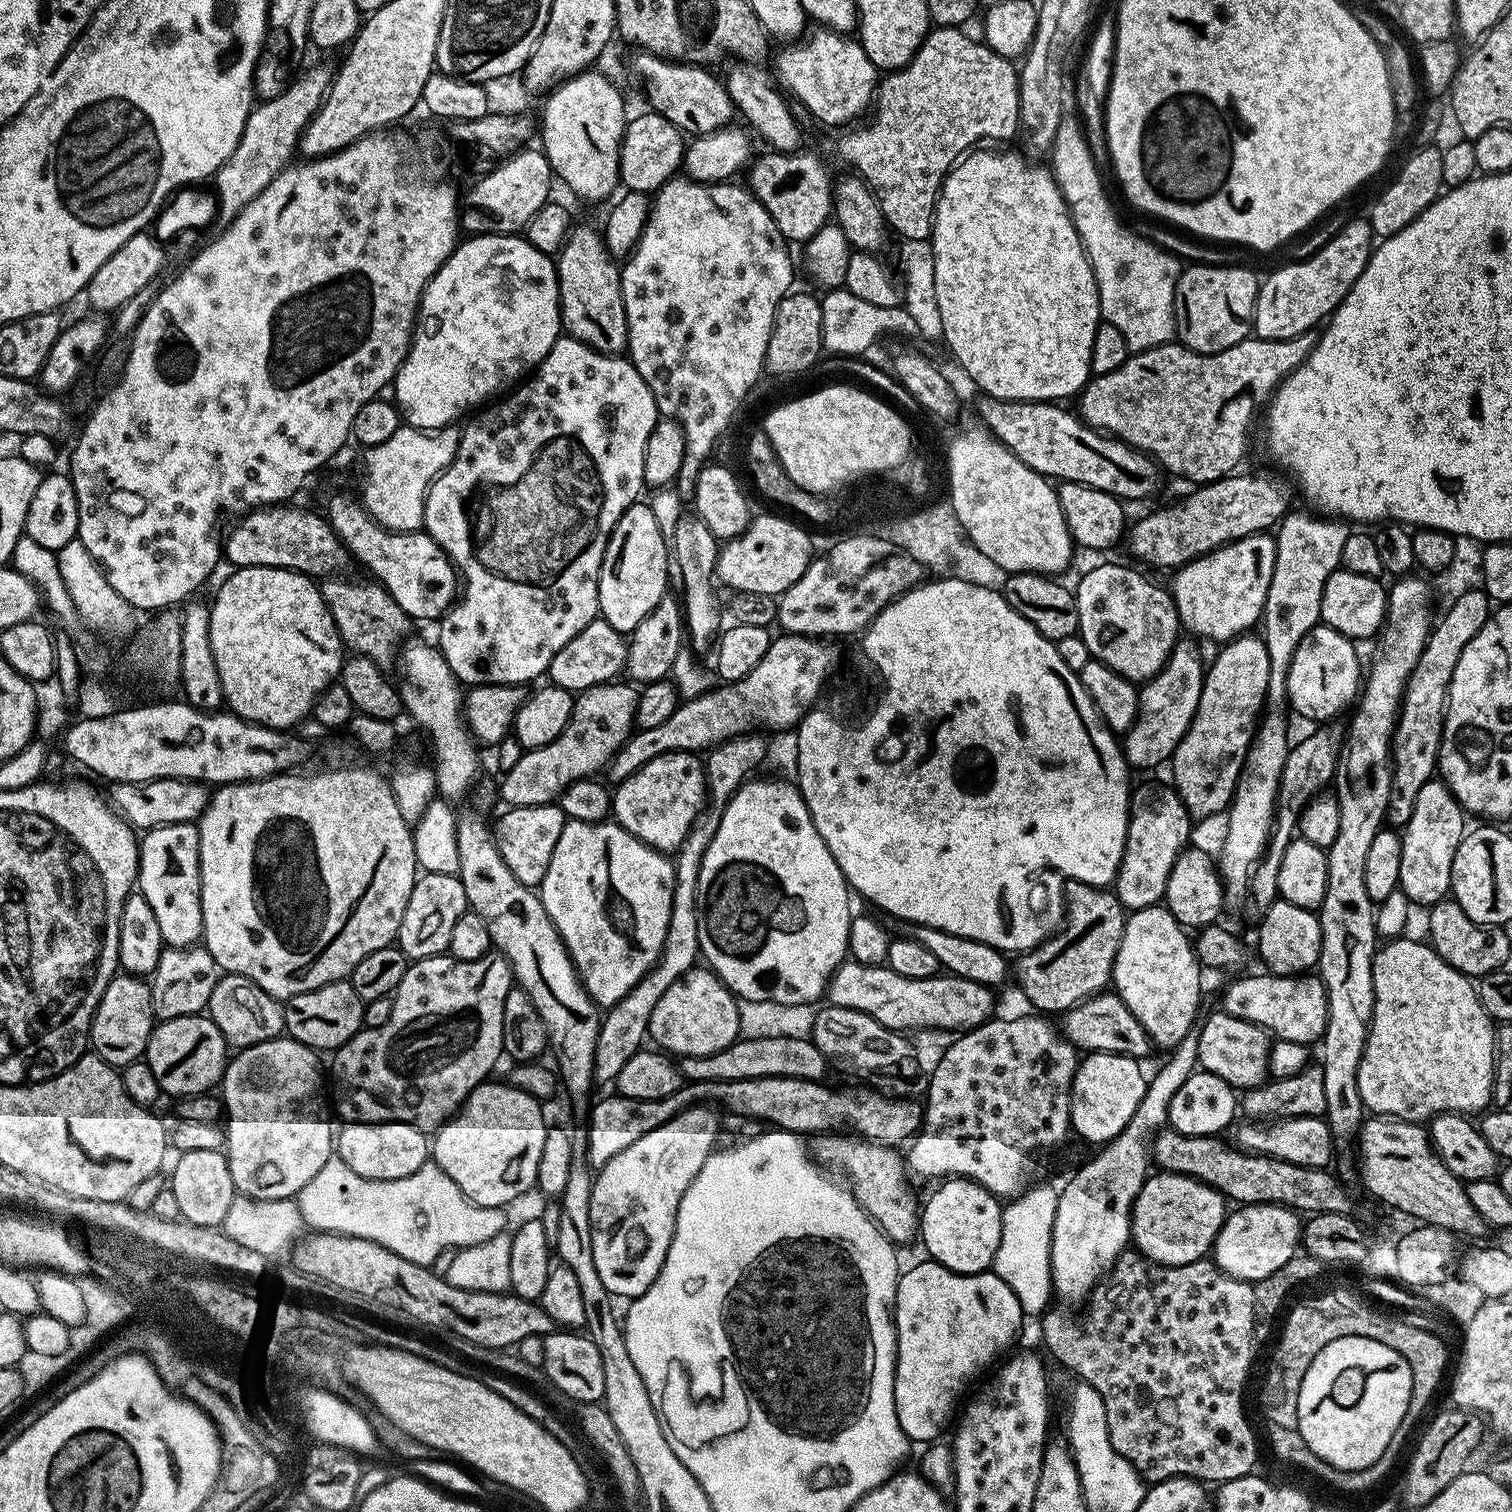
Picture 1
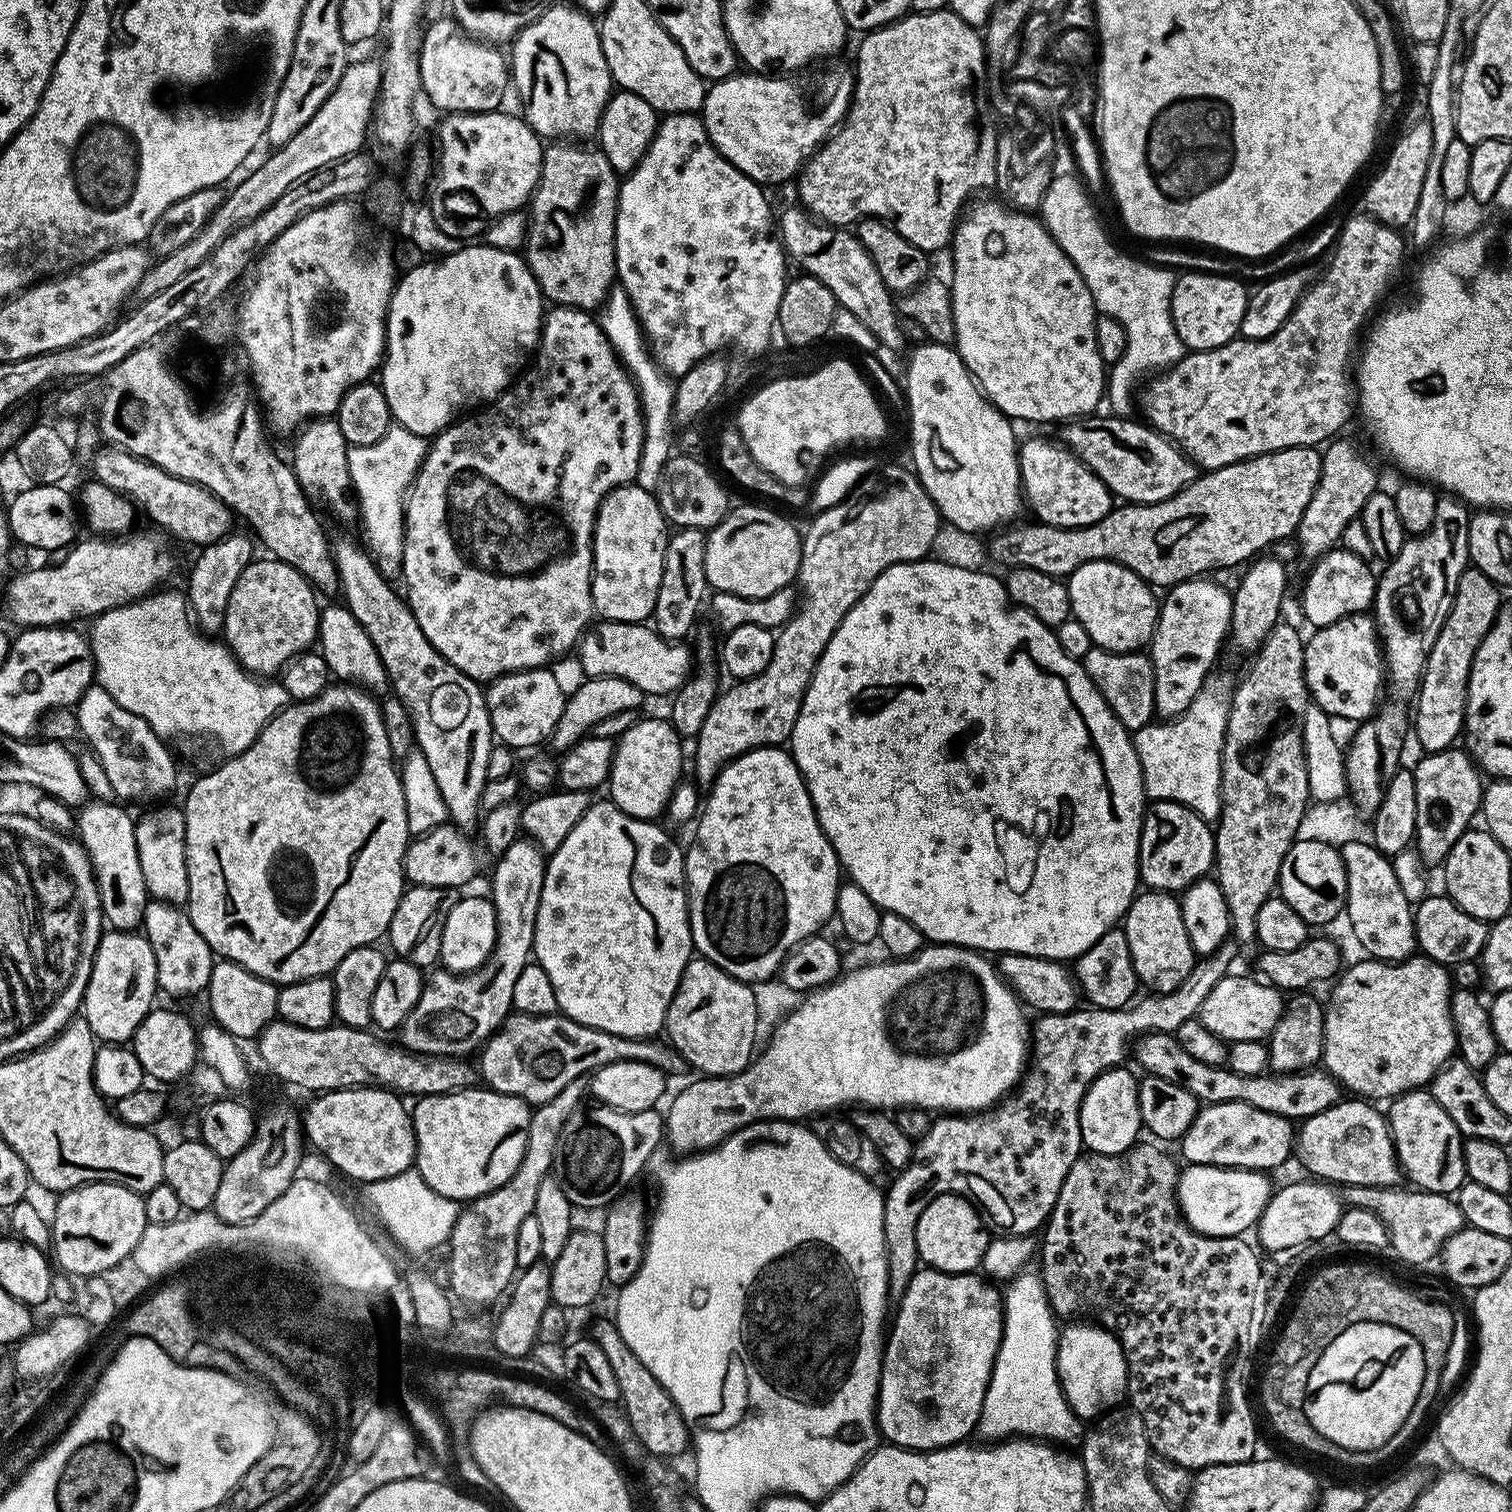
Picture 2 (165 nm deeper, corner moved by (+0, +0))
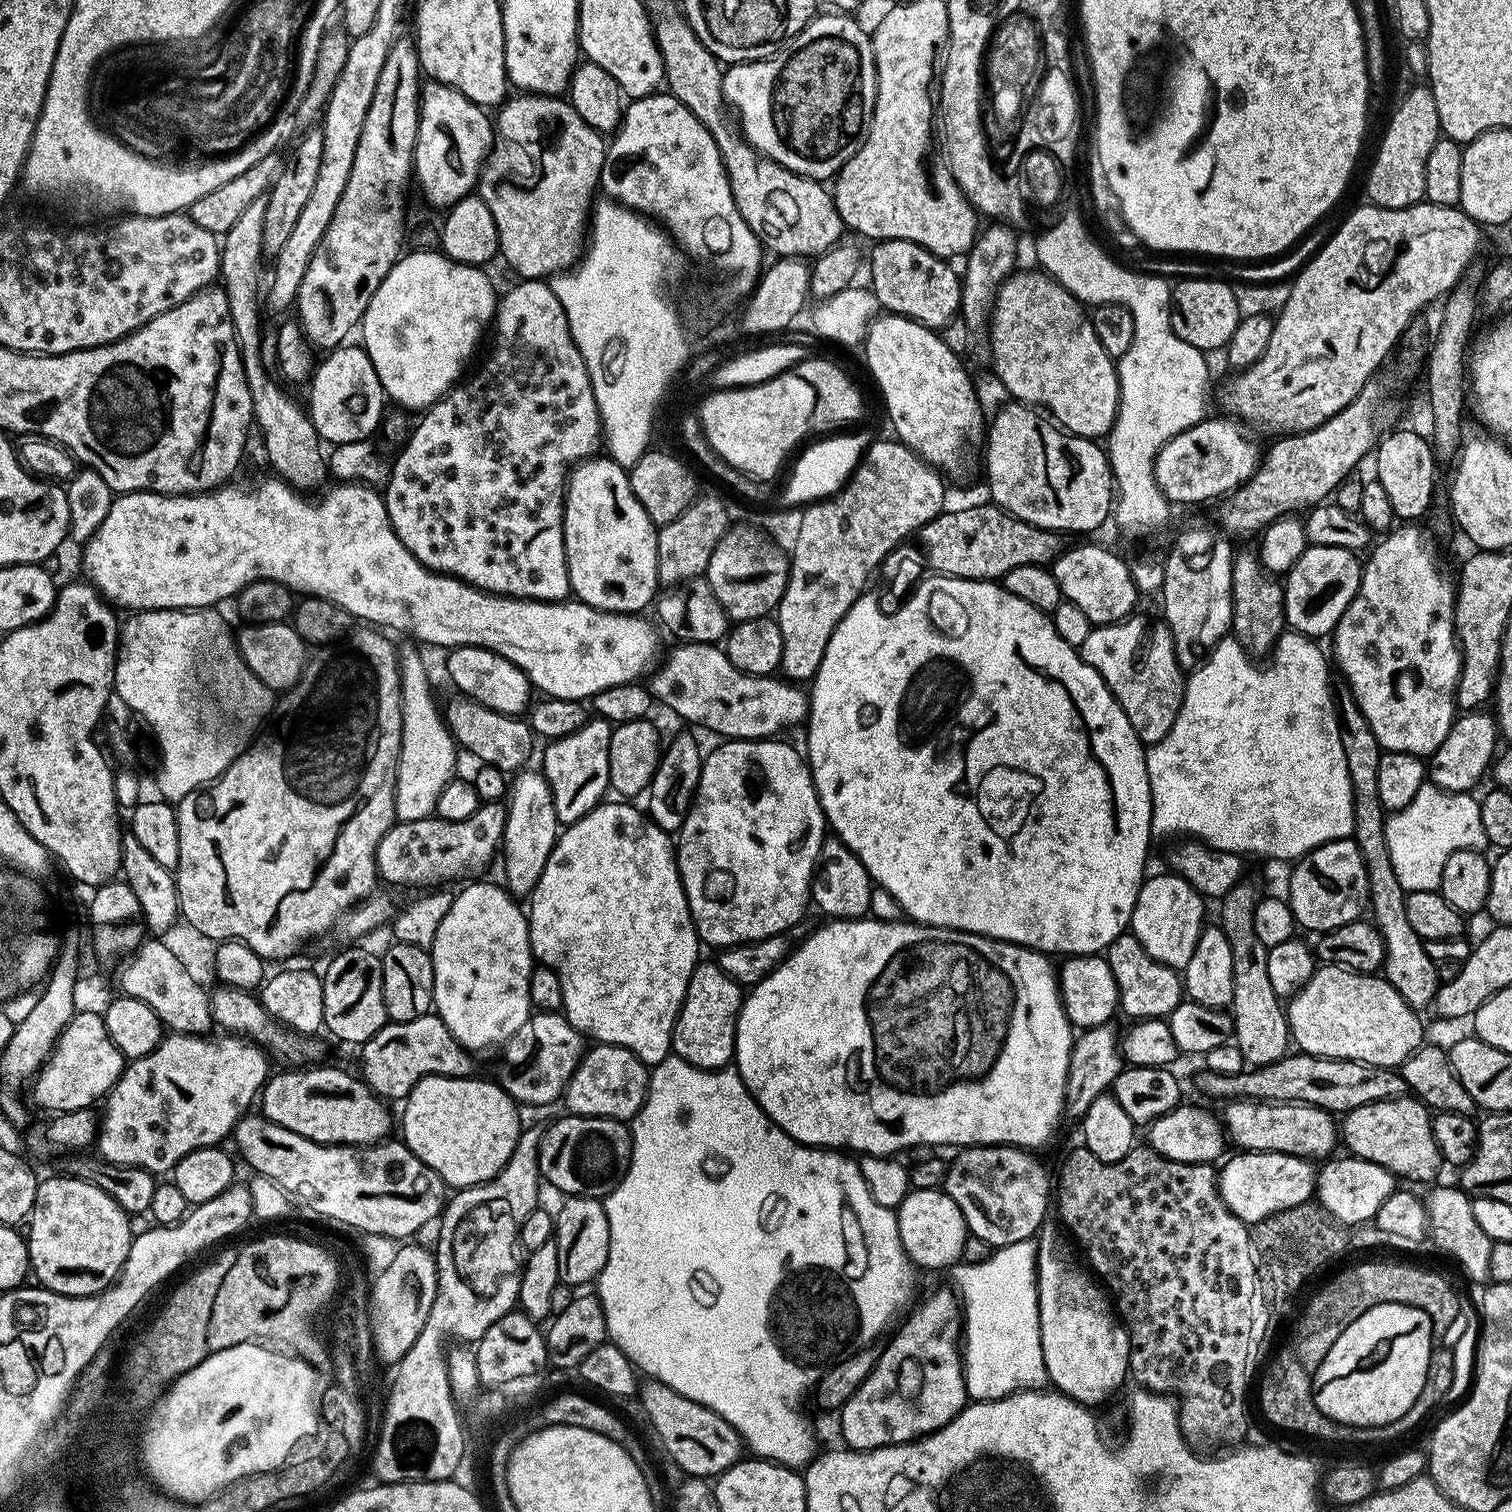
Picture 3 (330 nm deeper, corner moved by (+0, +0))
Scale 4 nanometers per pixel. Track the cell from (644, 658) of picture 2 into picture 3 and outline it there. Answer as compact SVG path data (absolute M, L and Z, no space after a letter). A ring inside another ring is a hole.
M684 642L676 647L680 648L673 650L672 657L669 658L668 665L666 665L664 668L664 680L670 687L672 687L672 696L666 697L664 704L670 711L677 712L682 719L689 720L689 722L692 724L701 724L702 727L709 728L709 730L712 732L717 732L717 734L720 735L720 738L727 738L730 740L762 740L765 738L772 738L777 734L780 734L780 731L782 731L783 728L792 728L795 726L795 724L803 725L805 721L807 721L809 693L805 691L805 689L803 692L803 690L800 689L803 687L801 687L799 683L789 682L784 678L779 678L780 680L776 680L777 677L775 675L751 676L750 674L746 674L742 670L738 670L733 666L733 664L730 662L727 651L725 651L723 647L715 644L694 644L691 642Z

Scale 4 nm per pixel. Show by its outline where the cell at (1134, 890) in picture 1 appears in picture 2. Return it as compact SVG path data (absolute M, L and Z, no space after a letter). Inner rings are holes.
M1154 800L1145 807L1140 827L1140 884L1154 892L1183 893L1195 880L1203 880L1213 871L1216 863L1214 828L1194 810L1169 800Z

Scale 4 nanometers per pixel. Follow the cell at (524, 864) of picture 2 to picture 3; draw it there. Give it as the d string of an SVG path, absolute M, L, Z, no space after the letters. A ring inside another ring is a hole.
M521 770L511 777L508 795L506 797L506 826L504 827L504 839L502 841L502 856L504 852L504 880L502 884L507 891L517 898L531 897L532 891L536 888L538 878L544 872L546 862L556 845L556 837L562 831L562 825L558 814L554 810L554 798L552 788L544 777L543 771L528 772Z

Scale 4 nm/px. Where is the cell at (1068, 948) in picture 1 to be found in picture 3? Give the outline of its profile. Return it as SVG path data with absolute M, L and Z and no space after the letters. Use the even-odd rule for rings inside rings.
M1122 934L1110 942L1106 950L1106 959L1110 970L1114 974L1114 982L1118 982L1118 994L1120 995L1121 1013L1128 1016L1136 1016L1137 1021L1158 1020L1167 1018L1185 999L1186 993L1179 971L1146 954L1142 942L1131 934Z

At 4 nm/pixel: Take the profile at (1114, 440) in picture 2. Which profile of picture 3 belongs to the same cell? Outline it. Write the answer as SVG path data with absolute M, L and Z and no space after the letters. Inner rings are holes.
M1199 420L1160 447L1156 455L1156 481L1173 505L1219 501L1247 483L1260 467L1261 450L1259 452L1255 442L1239 428L1241 425L1232 420Z

